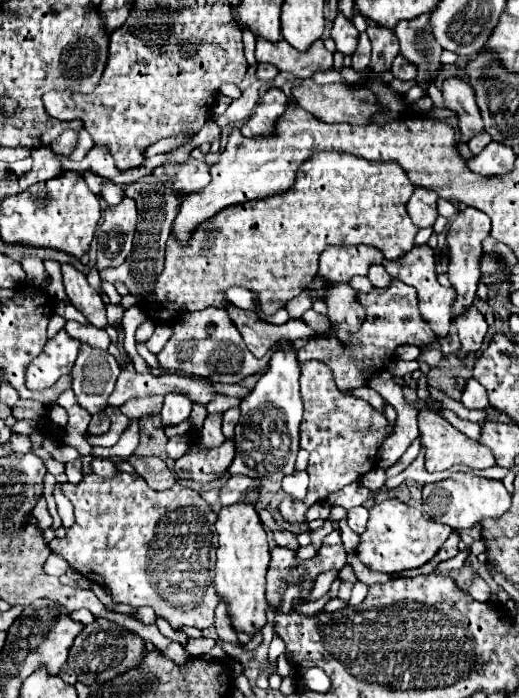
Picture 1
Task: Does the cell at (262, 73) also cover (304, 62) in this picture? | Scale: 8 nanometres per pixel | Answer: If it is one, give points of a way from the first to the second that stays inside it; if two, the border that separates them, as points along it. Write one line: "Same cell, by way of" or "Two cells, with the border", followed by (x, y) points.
Two cells, with the border (258, 64), (268, 63), (274, 65), (280, 72)

